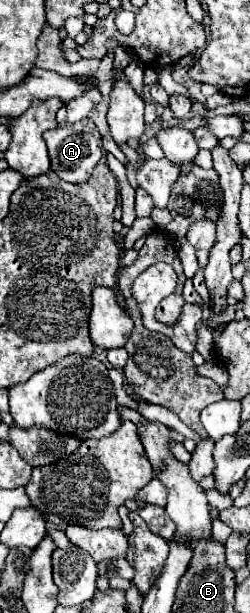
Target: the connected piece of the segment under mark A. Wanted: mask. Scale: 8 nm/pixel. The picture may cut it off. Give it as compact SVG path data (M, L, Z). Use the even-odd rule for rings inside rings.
M58 125L44 133L52 171L68 183L82 183L90 179L94 165L102 157L100 141L86 131L74 131L68 125Z

